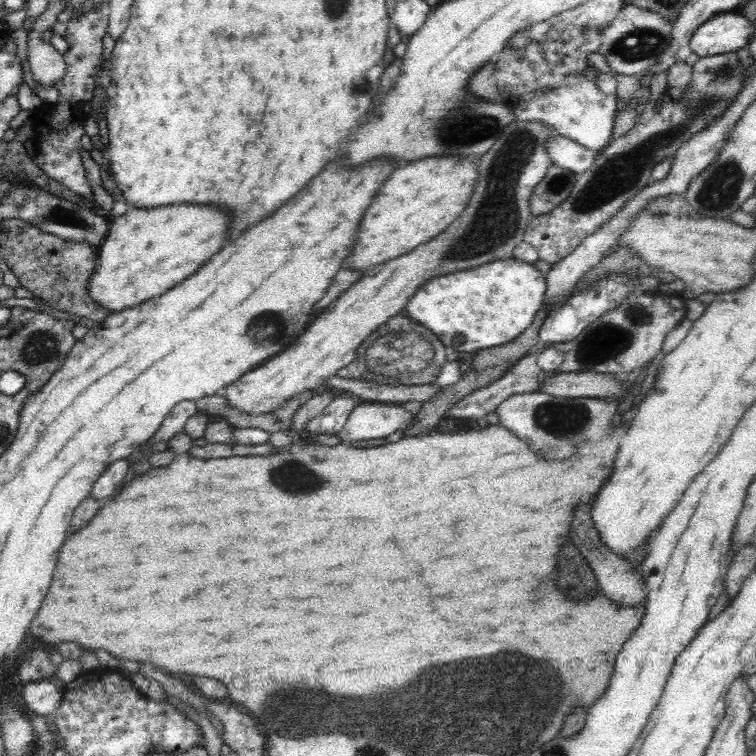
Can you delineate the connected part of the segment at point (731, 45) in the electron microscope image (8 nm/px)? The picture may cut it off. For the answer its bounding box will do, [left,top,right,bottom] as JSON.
[686,12,752,59]

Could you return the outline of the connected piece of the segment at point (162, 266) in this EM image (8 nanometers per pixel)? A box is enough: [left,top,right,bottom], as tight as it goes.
[86,205,228,314]

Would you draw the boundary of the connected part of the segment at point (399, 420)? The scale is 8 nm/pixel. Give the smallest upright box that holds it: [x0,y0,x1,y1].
[337,403,412,445]

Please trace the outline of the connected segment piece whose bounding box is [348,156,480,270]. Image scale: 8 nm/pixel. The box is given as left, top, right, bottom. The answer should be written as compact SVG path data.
M426 158L414 160L398 168L384 188L374 198L372 206L362 218L362 228L356 238L356 248L348 256L348 264L360 270L404 256L420 245L432 242L444 232L472 198L478 180L476 158Z

